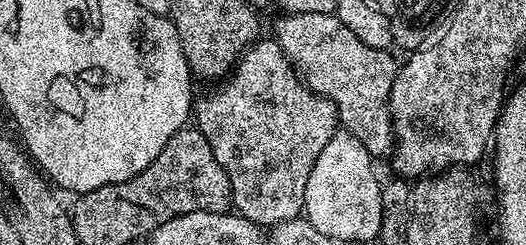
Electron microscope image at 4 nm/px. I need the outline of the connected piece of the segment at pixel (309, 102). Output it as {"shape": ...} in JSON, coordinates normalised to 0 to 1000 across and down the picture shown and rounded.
{"shape":[[[489,159],[456,220],[449,278],[424,335],[420,363],[397,396],[375,392],[369,412],[369,510],[399,584],[407,649],[422,665],[422,698],[437,731],[441,853],[454,882],[496,927],[521,927],[578,865],[582,743],[612,600],[643,539],[639,429],[627,404],[587,363],[544,241],[525,163]]]}

